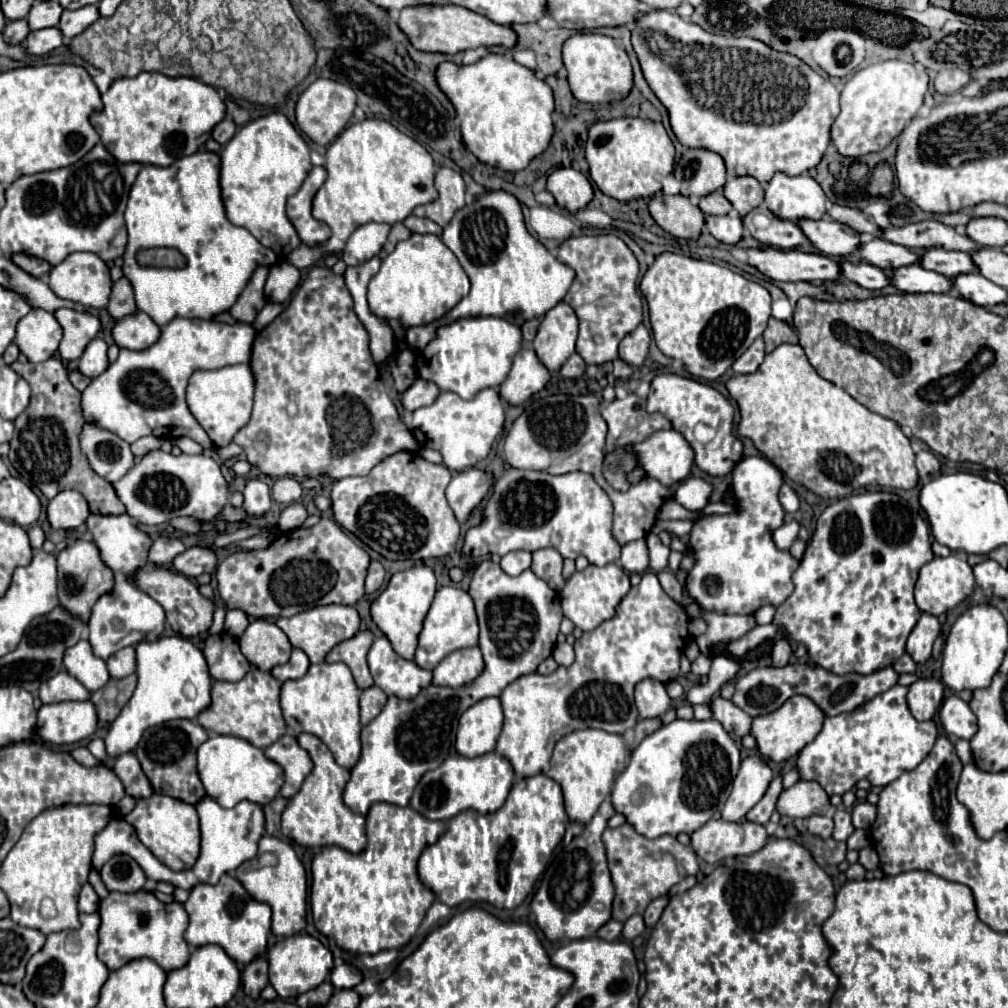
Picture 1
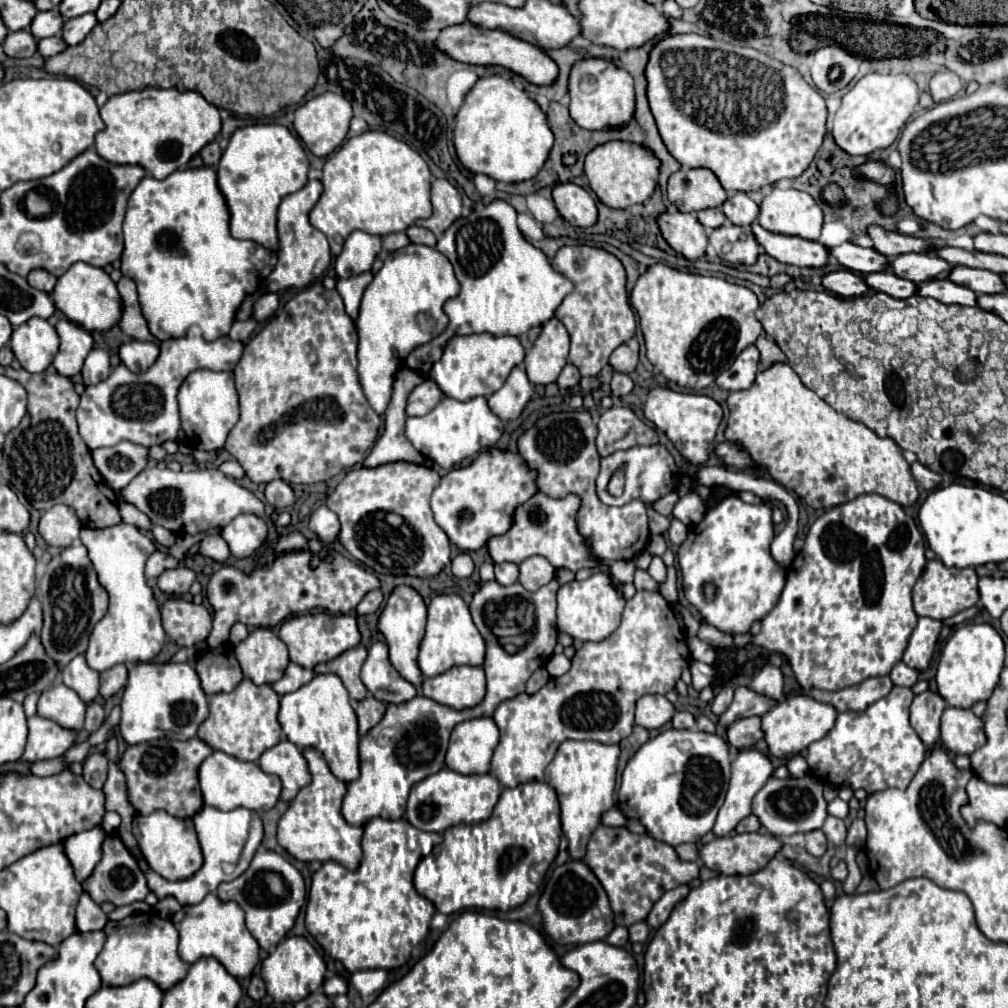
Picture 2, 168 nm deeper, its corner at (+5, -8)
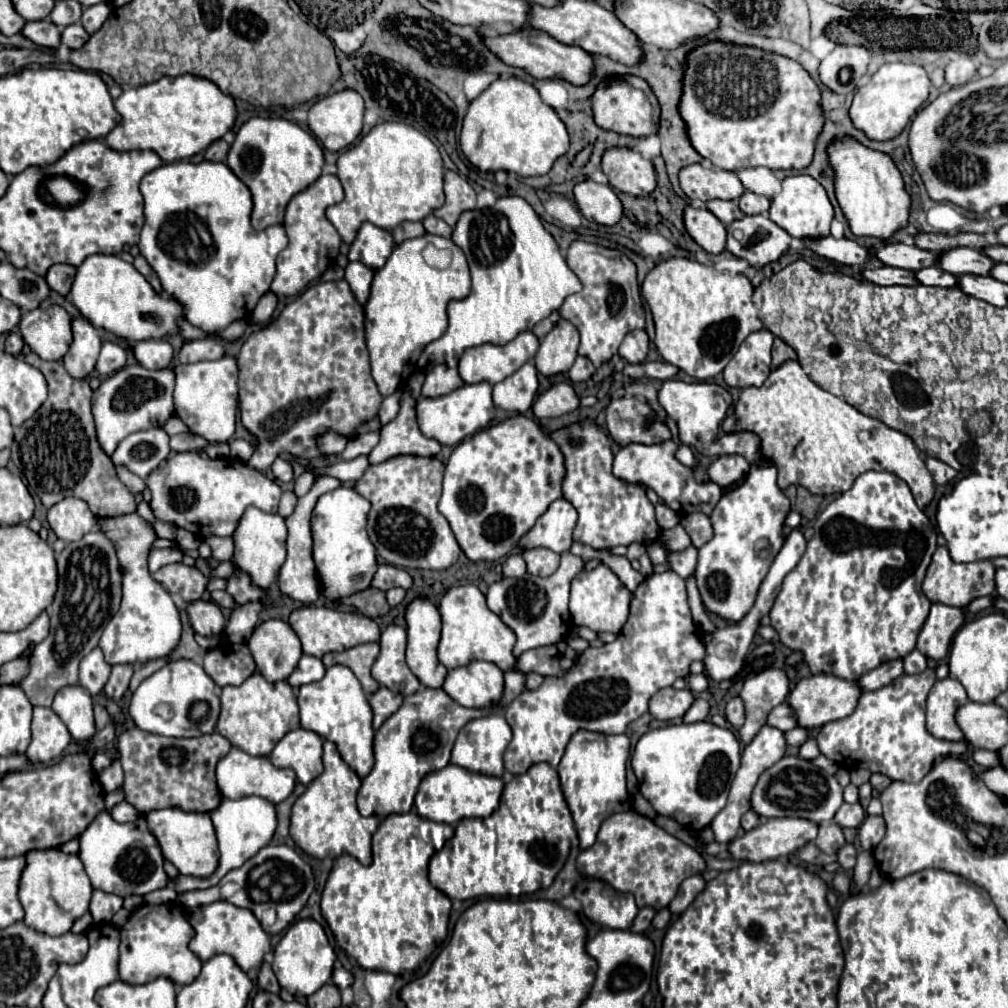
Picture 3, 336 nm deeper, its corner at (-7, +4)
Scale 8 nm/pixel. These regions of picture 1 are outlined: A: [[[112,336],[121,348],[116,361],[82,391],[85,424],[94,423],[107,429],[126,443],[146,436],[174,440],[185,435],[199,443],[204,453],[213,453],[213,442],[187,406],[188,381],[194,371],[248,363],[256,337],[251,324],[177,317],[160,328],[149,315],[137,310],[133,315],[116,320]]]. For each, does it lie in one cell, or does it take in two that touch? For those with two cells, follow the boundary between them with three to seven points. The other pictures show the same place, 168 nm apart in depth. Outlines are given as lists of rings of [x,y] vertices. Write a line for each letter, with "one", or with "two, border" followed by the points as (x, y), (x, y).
A: two, border (160, 328), (158, 338), (147, 348), (142, 350), (121, 348)

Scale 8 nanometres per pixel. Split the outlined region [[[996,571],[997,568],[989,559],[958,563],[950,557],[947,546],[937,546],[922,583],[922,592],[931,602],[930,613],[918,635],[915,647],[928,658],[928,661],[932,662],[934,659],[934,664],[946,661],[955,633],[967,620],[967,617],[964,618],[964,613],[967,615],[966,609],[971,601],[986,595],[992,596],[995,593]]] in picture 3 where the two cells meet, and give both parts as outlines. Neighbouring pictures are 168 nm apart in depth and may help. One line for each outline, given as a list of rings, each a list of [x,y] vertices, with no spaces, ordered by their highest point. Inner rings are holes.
[[[937,546],[933,553],[932,562],[926,571],[922,583],[922,592],[933,603],[944,603],[950,607],[967,609],[971,601],[986,595],[992,596],[996,591],[995,574],[997,568],[989,559],[972,561],[970,563],[958,563],[953,561],[947,546]]]
[[[944,603],[931,604],[930,613],[918,635],[915,649],[922,652],[934,664],[946,661],[955,633],[965,624],[965,608],[950,607]]]

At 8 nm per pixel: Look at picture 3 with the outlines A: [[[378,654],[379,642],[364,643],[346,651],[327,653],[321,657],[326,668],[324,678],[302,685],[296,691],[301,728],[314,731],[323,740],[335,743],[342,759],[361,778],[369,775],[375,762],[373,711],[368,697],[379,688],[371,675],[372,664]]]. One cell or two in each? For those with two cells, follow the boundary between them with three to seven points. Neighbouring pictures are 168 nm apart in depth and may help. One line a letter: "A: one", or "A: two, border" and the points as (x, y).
A: two, border (326, 668), (336, 663), (344, 664), (351, 670), (361, 685), (361, 689), (368, 696)

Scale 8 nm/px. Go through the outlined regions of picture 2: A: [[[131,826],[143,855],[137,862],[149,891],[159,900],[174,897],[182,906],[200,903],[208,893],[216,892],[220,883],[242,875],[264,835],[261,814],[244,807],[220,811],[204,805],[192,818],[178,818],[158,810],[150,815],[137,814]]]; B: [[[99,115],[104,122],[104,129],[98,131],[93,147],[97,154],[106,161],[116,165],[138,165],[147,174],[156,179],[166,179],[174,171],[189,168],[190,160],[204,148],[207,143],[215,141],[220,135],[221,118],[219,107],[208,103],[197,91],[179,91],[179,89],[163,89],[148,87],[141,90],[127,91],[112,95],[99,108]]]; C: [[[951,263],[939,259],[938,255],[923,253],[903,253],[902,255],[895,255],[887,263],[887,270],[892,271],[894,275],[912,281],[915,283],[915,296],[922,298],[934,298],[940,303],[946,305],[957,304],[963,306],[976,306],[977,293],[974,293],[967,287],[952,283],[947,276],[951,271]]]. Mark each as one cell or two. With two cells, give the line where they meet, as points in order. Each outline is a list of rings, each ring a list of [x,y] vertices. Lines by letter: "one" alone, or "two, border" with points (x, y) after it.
A: two, border (192, 818), (202, 854), (202, 864), (190, 876), (170, 881), (154, 871), (143, 856)
B: one
C: two, border (946, 278), (930, 278), (915, 284)

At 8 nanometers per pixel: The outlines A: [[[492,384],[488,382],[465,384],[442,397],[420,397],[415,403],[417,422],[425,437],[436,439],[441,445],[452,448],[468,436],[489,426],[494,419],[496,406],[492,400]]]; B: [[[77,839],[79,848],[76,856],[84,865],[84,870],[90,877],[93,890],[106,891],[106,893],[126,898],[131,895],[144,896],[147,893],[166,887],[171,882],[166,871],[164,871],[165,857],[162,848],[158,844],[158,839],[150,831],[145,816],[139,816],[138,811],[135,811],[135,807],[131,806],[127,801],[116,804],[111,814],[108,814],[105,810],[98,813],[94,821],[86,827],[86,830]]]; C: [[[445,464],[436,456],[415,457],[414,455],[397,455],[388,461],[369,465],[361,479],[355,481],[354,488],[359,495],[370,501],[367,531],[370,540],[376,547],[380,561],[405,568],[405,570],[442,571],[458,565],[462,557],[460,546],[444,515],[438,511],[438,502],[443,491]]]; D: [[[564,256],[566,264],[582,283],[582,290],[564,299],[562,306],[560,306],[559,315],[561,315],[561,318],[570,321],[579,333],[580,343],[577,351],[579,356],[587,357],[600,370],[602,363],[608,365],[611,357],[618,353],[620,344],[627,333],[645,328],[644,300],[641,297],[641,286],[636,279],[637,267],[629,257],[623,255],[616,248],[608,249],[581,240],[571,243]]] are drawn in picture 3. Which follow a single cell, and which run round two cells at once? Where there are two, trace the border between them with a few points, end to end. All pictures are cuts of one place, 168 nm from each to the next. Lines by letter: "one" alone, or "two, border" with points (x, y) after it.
A: one
B: two, border (111, 814), (118, 822), (130, 821), (138, 816)
C: one
D: one

